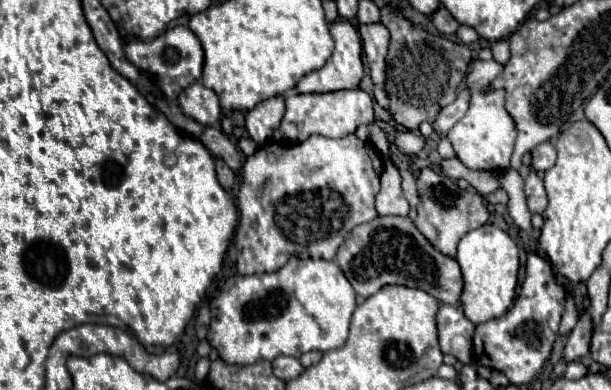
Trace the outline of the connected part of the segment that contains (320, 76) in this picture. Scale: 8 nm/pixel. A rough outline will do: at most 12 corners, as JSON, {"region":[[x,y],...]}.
{"region":[[349,21],[331,23],[335,49],[323,69],[301,77],[297,93],[359,87],[361,37]]}

